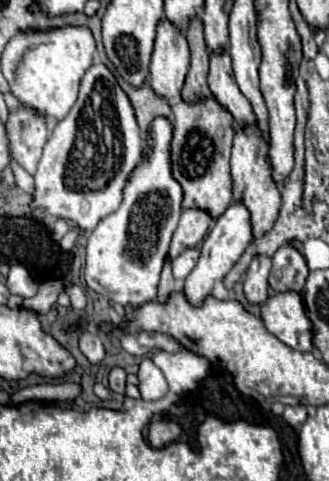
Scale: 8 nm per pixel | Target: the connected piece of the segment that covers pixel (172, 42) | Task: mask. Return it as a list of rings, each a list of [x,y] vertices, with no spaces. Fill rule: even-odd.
[[[162,17],[158,23],[150,61],[152,89],[162,97],[174,99],[174,95],[180,95],[188,67],[190,67],[190,49],[186,35],[166,17]]]

